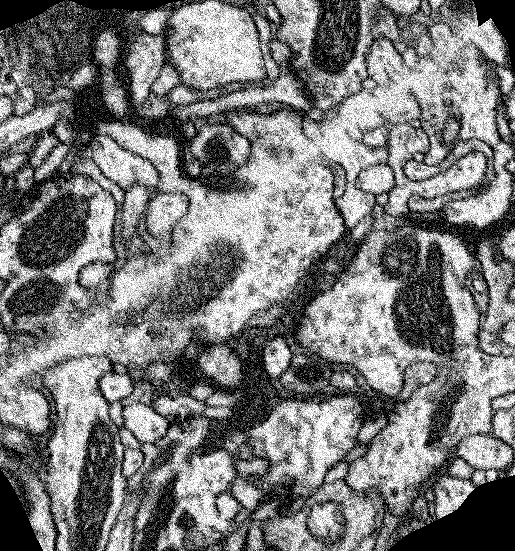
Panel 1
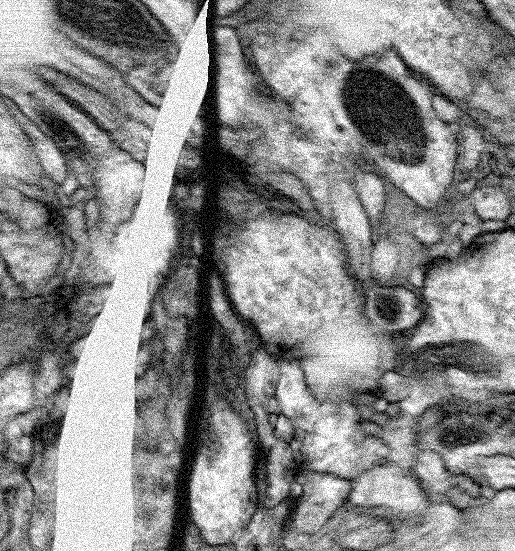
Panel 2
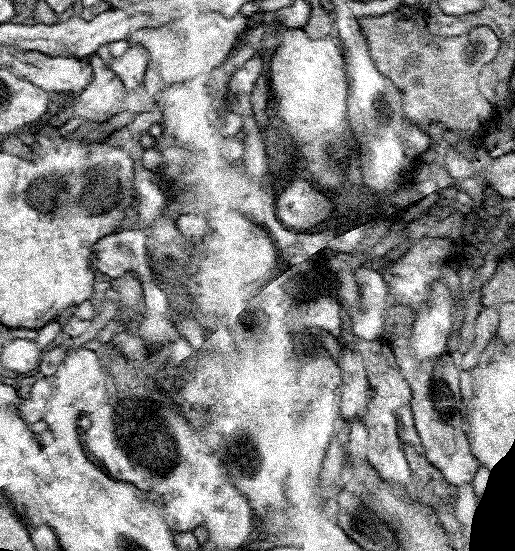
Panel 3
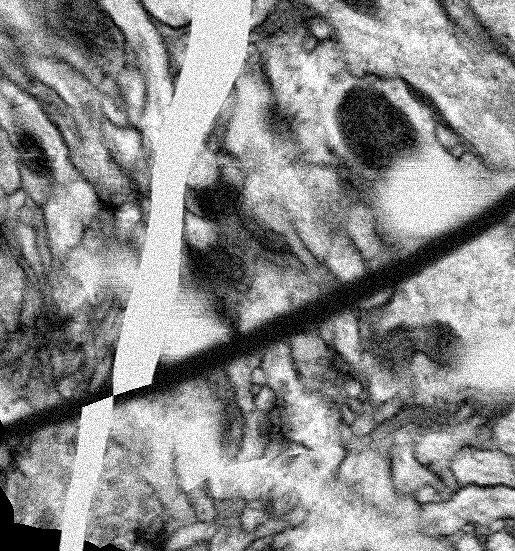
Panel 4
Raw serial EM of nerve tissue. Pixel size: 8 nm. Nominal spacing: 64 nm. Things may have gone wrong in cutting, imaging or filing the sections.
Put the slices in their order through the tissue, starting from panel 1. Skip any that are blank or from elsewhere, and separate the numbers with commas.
1, 2, 4, 3

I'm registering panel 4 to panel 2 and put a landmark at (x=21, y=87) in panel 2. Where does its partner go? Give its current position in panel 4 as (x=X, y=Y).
(x=7, y=101)

